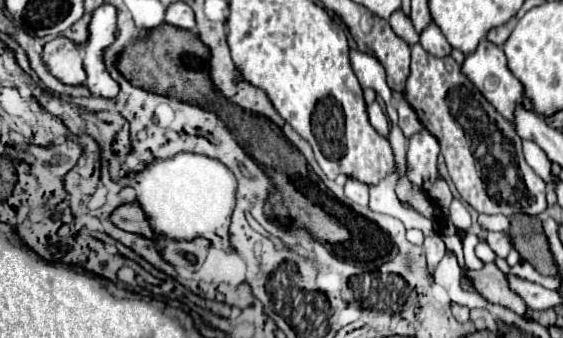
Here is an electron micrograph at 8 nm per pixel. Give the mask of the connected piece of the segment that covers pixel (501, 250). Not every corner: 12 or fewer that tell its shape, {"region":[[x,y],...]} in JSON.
{"region":[[490,231],[488,245],[498,257],[508,257],[514,249],[508,231]]}

